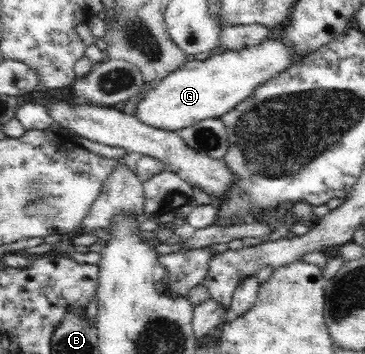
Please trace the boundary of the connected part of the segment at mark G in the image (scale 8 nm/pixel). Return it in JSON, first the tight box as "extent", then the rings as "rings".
{"extent":[135,32,302,131],"rings":[[[277,32],[242,50],[225,50],[205,60],[188,61],[157,81],[154,89],[145,94],[137,105],[135,116],[151,127],[167,131],[181,131],[201,120],[219,118],[248,99],[256,87],[283,73],[289,65],[302,58],[293,54],[283,42]]]}

